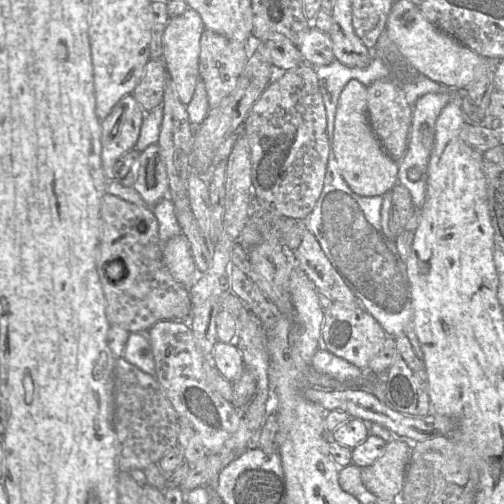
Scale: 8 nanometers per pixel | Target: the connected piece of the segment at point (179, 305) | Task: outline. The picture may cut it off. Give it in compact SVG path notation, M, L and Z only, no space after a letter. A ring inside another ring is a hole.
M105 193L102 197L100 210L101 237L97 250L97 271L106 300L106 317L111 325L117 325L129 333L144 333L153 325L162 320L188 322L191 318L191 299L183 285L174 280L163 258L163 246L159 237L158 222L152 212L152 207L142 207L125 201L115 195ZM138 224L147 224L144 233L138 231ZM112 259L121 259L127 275L120 282L110 281L105 274L105 265Z

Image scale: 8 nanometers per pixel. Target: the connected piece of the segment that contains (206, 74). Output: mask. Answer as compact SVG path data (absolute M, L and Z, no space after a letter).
M209 29L200 38L199 78L204 82L210 109L215 108L236 87L250 55L251 45L239 43Z

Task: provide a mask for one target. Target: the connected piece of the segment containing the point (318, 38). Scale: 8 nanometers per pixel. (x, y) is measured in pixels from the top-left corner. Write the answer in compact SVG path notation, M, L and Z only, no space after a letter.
M311 25L302 35L295 40L305 62L313 67L330 64L335 60L332 42L327 33L324 33Z

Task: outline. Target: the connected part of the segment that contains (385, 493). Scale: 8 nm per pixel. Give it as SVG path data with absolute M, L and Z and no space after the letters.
M392 435L384 453L373 464L361 469L366 489L383 500L399 501L410 450L407 442Z

